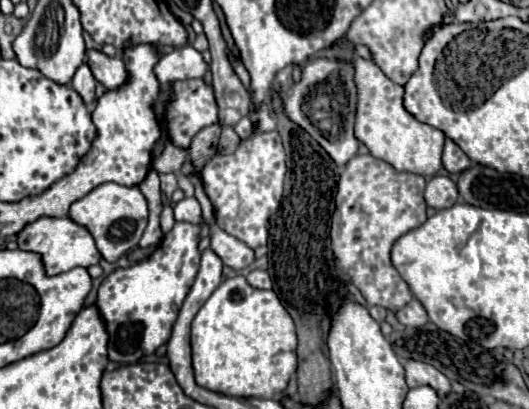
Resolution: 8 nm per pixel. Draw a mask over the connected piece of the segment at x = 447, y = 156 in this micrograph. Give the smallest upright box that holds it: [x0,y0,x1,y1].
[442,139,470,173]

